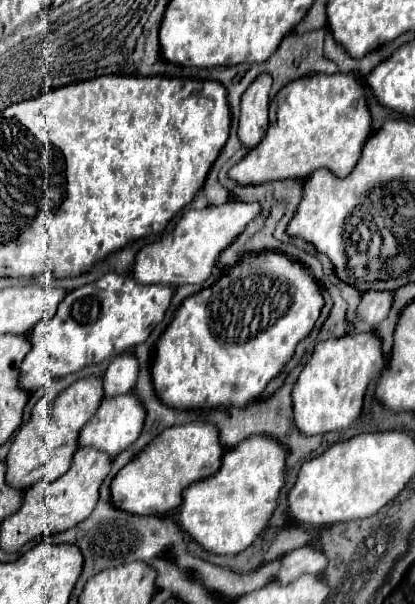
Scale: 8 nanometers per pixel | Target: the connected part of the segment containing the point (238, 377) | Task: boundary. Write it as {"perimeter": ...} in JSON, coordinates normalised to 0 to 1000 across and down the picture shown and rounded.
{"perimeter":[[[619,417],[595,421],[513,474],[460,487],[427,513],[417,533],[378,563],[373,593],[364,606],[364,626],[378,659],[407,675],[470,679],[523,672],[595,672],[619,659],[648,629],[658,629],[682,606],[701,596],[711,573],[749,550],[769,517],[778,510],[778,490],[754,454],[677,417]]]}

